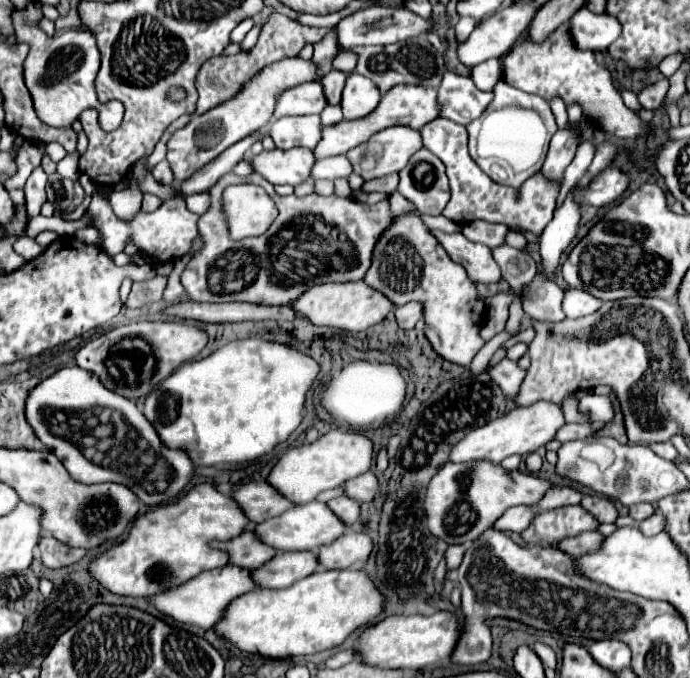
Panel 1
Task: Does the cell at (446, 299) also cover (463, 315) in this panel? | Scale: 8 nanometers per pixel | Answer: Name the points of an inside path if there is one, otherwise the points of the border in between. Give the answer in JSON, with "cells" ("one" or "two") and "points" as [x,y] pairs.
{"cells":"one","points":[[459,304]]}

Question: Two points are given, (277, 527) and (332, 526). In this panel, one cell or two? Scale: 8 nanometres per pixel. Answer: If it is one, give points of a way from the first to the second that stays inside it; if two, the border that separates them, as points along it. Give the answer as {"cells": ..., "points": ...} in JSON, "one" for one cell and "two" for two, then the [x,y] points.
{"cells":"one","points":[[280,525]]}

